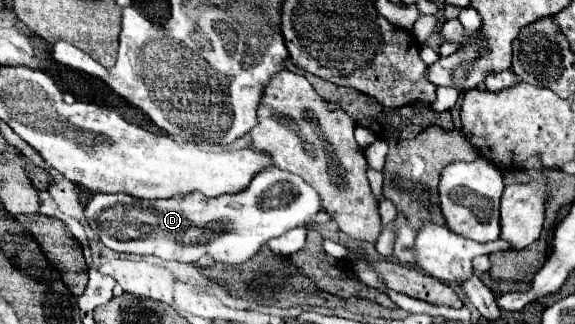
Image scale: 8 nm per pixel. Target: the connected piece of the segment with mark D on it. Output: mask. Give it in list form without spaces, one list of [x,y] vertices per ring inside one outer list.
[[[267,166],[247,190],[237,194],[225,194],[217,198],[207,198],[203,194],[185,194],[175,196],[169,200],[135,200],[133,196],[125,194],[93,194],[91,200],[85,204],[85,218],[99,240],[123,254],[137,254],[147,256],[155,254],[163,260],[177,260],[177,262],[225,262],[225,264],[243,264],[247,262],[263,244],[271,238],[285,234],[291,228],[307,226],[309,218],[313,218],[321,210],[319,194],[297,174],[285,172],[277,166]]]

